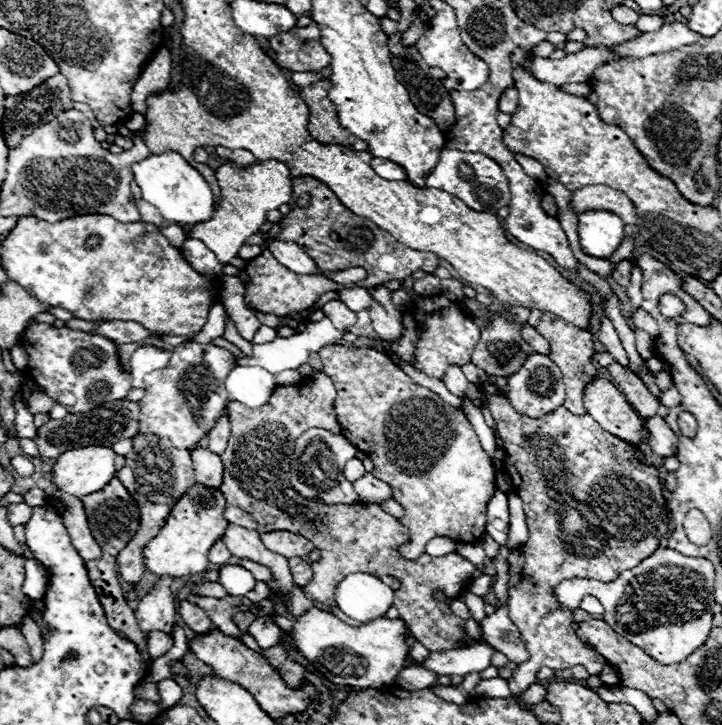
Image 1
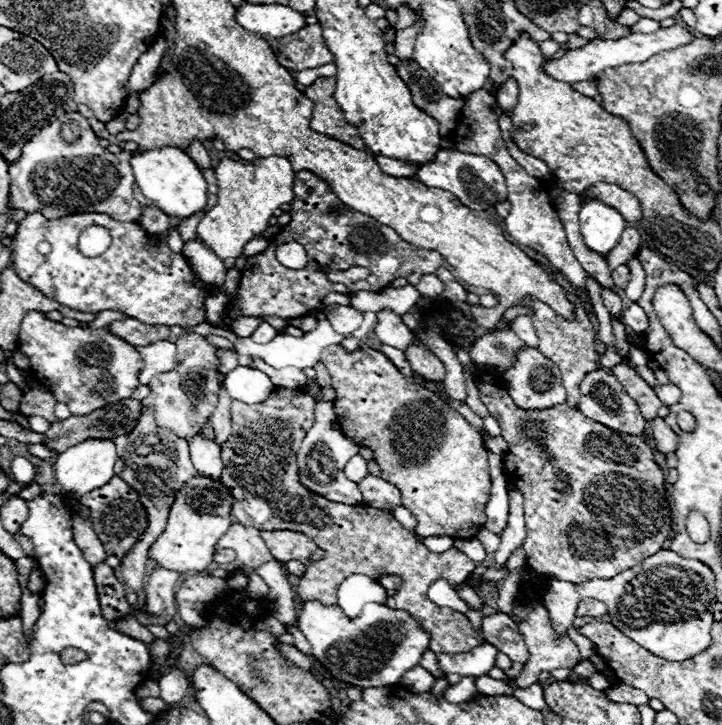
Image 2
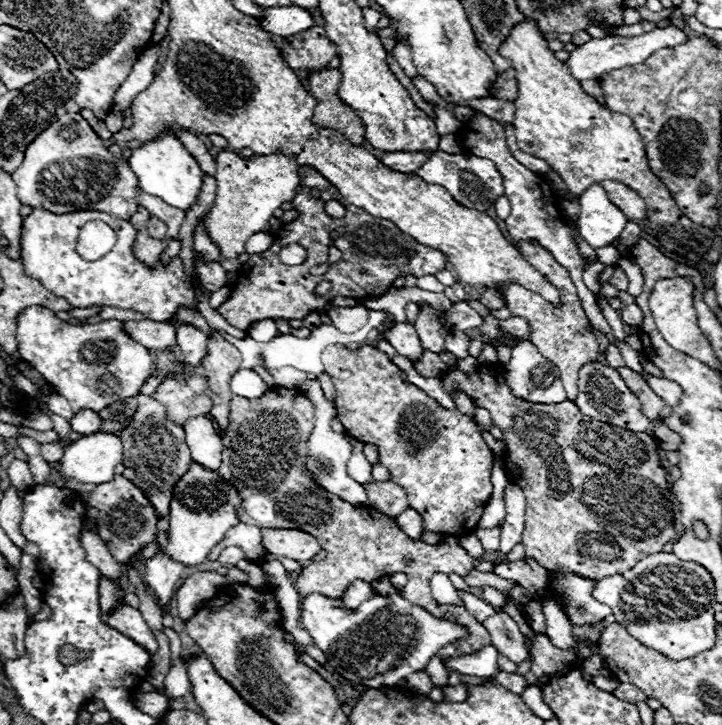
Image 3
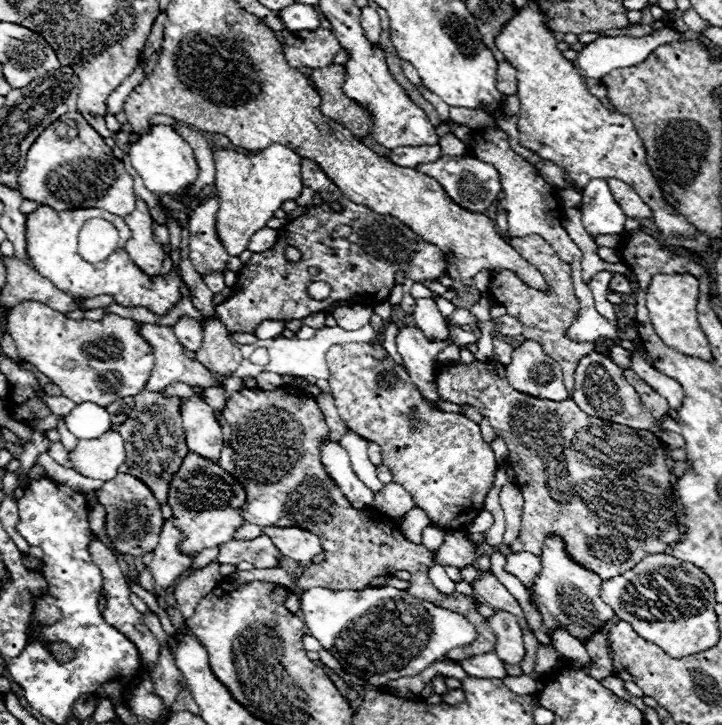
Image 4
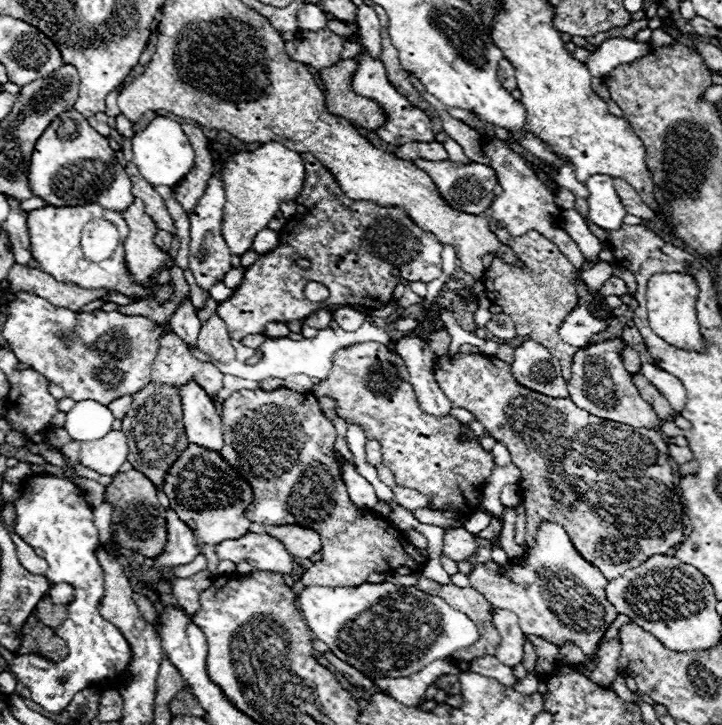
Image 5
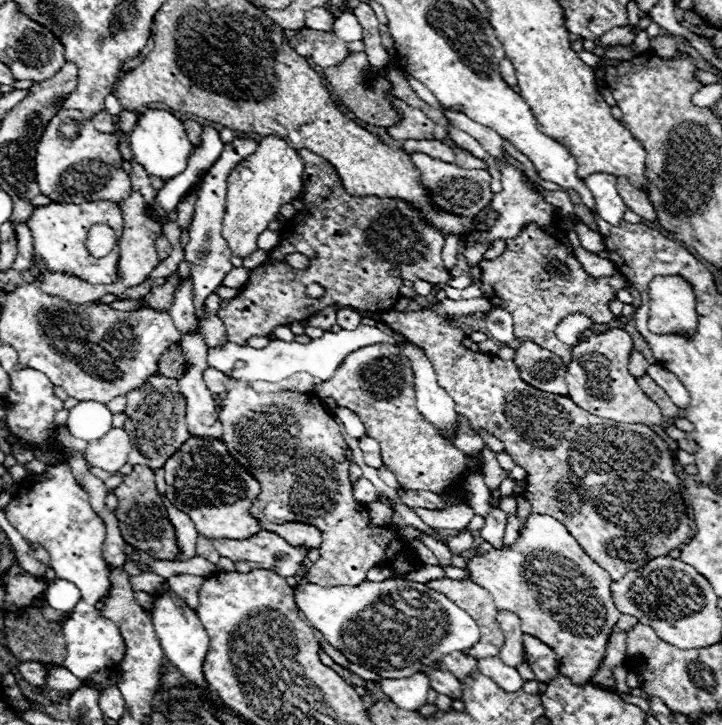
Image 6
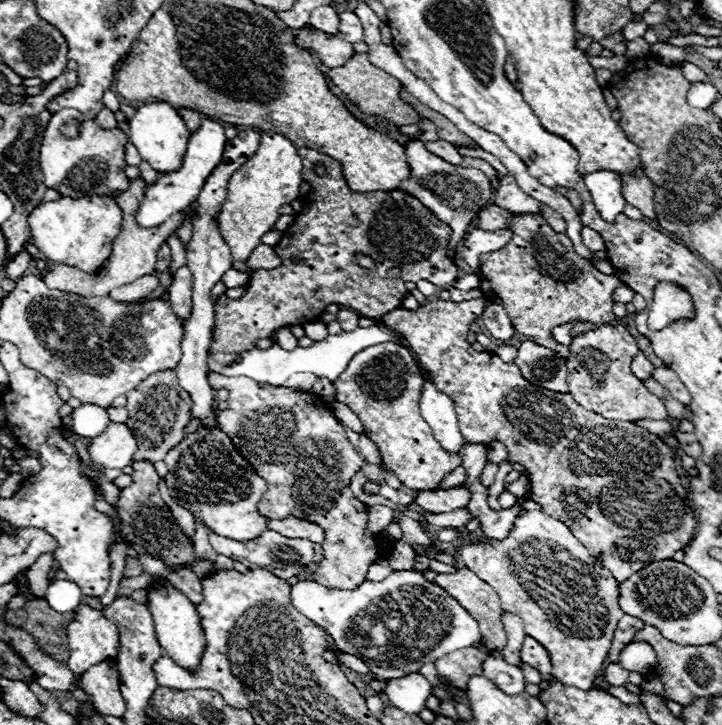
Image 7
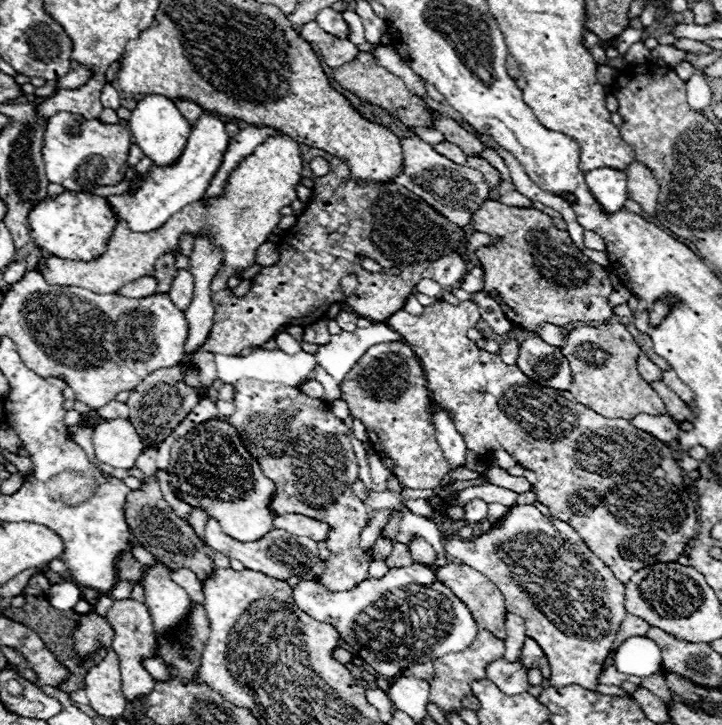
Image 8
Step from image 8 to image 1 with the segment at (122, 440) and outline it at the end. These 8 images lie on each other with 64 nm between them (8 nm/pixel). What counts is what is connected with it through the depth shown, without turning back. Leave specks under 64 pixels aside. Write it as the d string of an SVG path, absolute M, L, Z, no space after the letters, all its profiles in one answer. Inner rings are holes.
M86 446L64 452L54 464L56 488L76 498L102 490L116 474L114 456L114 450L106 446Z

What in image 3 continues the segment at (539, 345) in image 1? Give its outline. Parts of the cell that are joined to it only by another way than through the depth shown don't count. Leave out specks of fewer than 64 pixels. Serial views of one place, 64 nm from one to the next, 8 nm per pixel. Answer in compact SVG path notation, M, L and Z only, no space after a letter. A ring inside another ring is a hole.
M520 316L500 320L500 328L504 328L504 332L508 332L512 336L518 336L520 340L530 340L530 324L528 324L528 320L524 320Z

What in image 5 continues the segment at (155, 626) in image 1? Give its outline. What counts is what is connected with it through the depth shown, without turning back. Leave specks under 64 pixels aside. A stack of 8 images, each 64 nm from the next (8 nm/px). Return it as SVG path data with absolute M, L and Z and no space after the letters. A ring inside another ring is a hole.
M168 510L166 514L166 532L168 532L168 542L164 546L164 552L154 558L154 568L160 570L162 566L190 564L198 554L198 548L194 544L192 530L176 516L174 510Z

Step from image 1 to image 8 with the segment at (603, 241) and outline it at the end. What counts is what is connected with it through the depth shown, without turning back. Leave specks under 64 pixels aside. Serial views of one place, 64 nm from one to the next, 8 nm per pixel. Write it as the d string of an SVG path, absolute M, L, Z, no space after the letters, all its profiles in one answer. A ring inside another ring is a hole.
M598 168L586 172L586 184L604 212L614 214L626 202L626 172L614 168Z

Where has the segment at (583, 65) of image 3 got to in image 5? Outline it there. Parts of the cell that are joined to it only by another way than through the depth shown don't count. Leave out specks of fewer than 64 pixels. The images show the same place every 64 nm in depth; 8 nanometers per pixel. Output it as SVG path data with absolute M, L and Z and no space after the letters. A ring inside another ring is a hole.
M608 38L598 44L596 50L590 50L584 64L592 76L604 78L608 76L608 72L612 72L612 68L620 64L632 64L634 60L646 56L650 50L650 42L638 42L630 38Z

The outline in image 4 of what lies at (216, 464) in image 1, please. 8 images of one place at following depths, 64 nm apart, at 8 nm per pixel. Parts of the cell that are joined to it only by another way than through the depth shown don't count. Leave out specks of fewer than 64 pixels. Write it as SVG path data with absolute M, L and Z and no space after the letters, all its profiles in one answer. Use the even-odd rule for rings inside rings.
M192 398L182 408L182 424L190 452L218 462L224 440L214 410L200 398Z

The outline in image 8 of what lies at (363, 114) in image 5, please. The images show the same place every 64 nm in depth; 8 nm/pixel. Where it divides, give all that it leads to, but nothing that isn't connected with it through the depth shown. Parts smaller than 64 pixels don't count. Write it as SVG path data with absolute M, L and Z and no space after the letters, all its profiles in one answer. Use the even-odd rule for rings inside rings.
M360 52L360 56L356 56L356 60L352 60L352 64L344 64L344 68L336 68L334 80L340 86L344 86L348 92L352 92L354 96L362 98L364 102L384 108L388 114L396 116L406 126L432 126L430 112L434 112L434 110L430 110L418 96L410 94L400 78L390 74L386 68L380 68L378 64L374 64L370 52Z

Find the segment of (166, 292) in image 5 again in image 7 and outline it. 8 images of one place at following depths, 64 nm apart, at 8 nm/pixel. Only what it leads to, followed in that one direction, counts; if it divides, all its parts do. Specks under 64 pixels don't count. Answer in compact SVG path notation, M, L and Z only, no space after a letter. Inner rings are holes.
M58 198L54 202L38 204L28 216L32 244L52 262L80 268L88 274L96 274L110 258L110 242L120 234L122 210L112 198Z

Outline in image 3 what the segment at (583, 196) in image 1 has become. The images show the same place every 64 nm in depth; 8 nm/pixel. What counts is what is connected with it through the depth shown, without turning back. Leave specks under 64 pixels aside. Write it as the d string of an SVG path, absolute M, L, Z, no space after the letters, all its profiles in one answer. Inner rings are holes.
M606 180L602 182L602 188L606 190L608 200L612 200L612 204L616 204L624 212L624 216L628 216L628 220L640 220L646 216L644 200L628 186L614 180Z

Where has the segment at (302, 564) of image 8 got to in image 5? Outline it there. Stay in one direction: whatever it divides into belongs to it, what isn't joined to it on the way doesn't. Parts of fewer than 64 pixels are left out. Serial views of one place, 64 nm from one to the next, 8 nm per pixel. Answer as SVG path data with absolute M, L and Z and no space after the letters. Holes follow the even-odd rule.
M266 532L246 534L238 540L224 540L216 546L216 554L220 560L230 560L234 564L246 560L256 570L284 574L290 574L292 570L292 556L286 552L282 542L268 536Z

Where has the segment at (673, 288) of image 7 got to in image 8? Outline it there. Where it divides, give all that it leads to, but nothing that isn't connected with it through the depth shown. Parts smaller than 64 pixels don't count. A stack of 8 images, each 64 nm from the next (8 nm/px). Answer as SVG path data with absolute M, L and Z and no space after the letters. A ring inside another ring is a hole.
M660 298L660 300L654 304L654 308L650 310L650 324L652 324L652 326L658 326L658 324L670 314L674 302L676 302L674 298Z

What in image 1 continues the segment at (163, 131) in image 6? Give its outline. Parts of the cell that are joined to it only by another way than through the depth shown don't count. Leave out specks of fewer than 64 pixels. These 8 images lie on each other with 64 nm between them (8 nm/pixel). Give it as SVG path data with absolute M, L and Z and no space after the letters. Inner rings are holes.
M176 152L166 154L150 154L140 164L132 166L134 180L142 190L142 198L158 208L160 216L168 224L186 226L186 224L202 224L212 218L216 200L208 186L208 182L194 170L182 156Z

